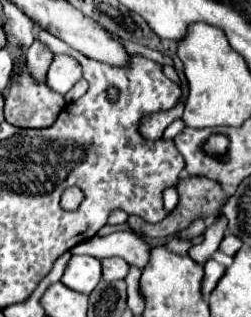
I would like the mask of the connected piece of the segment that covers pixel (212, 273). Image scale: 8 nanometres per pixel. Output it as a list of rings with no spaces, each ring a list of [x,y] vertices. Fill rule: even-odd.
[[[209,259],[209,261],[205,263],[205,275],[203,275],[203,281],[201,281],[201,293],[203,293],[205,299],[207,299],[209,293],[215,289],[215,285],[217,285],[217,281],[221,279],[223,273],[225,273],[225,267],[223,267],[221,263],[217,263],[217,261],[213,261],[213,259]]]

